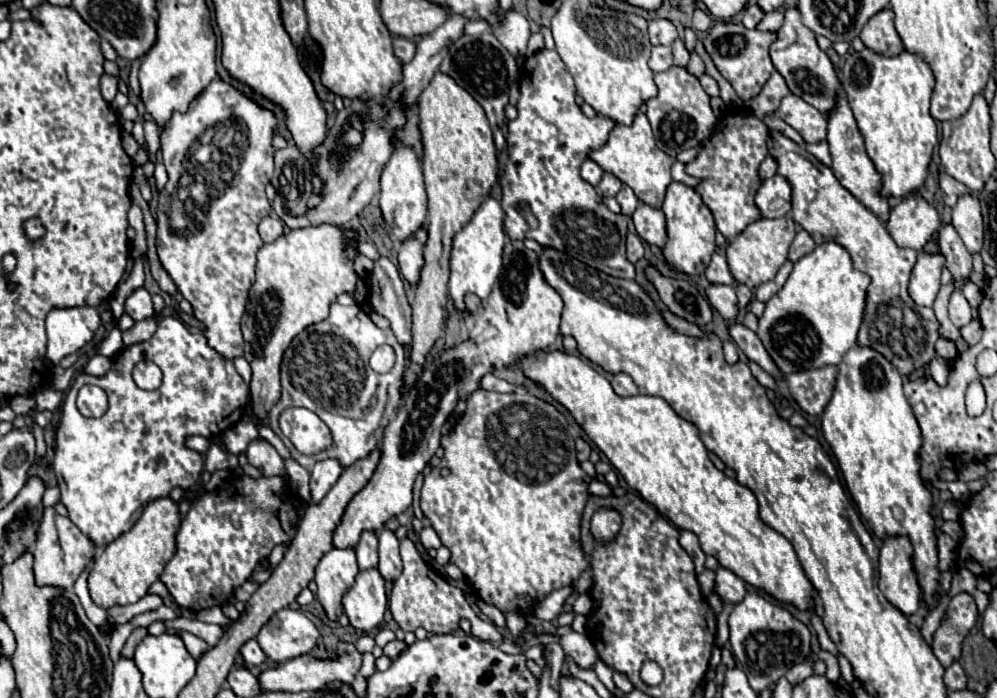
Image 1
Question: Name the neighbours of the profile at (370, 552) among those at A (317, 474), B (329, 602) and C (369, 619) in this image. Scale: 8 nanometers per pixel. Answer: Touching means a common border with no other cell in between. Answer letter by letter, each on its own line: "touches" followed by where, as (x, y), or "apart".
A: apart
B: touches (356, 560)
C: touches (368, 569)

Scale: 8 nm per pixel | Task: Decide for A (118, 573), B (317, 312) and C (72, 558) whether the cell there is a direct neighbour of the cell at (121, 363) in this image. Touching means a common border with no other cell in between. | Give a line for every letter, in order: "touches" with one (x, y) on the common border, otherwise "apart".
A: touches (133, 524)
B: touches (249, 393)
C: touches (83, 533)

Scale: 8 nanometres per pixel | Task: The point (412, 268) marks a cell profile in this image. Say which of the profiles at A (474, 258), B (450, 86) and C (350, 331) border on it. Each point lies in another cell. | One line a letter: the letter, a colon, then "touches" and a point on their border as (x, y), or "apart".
A: apart
B: touches (422, 256)
C: apart

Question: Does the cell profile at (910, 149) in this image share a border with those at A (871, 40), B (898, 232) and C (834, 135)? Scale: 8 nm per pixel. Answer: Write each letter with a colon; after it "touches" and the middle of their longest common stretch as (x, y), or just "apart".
A: touches (883, 54)
B: touches (906, 195)
C: touches (863, 142)

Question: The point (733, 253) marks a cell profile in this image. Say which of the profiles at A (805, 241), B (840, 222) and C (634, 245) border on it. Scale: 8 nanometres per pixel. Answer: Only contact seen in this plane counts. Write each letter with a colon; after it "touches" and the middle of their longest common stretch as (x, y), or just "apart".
A: touches (791, 242)
B: touches (793, 221)
C: apart

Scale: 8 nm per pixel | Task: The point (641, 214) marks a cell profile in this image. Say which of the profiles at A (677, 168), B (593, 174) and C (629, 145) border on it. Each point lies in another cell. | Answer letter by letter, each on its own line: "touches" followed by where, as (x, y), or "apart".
A: apart
B: apart
C: touches (650, 205)

